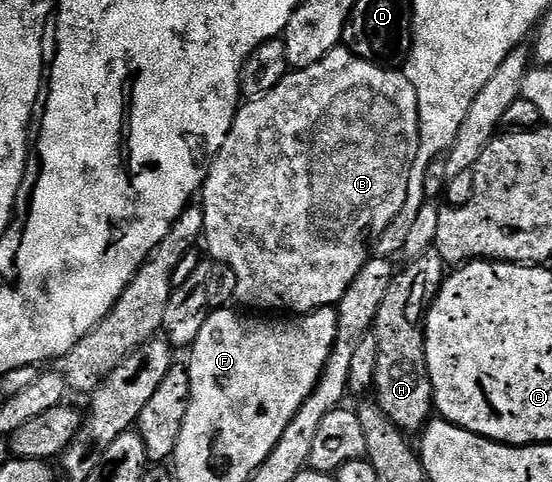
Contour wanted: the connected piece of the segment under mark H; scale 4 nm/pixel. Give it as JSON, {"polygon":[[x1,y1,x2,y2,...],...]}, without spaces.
{"polygon":[[430,250,417,261,404,265,394,275,375,325,377,369,375,370,375,402,387,414,396,428,406,434,420,433,435,412,433,387,429,381,429,365,425,359,425,329,423,317,439,294,447,275,445,260,436,250]]}

